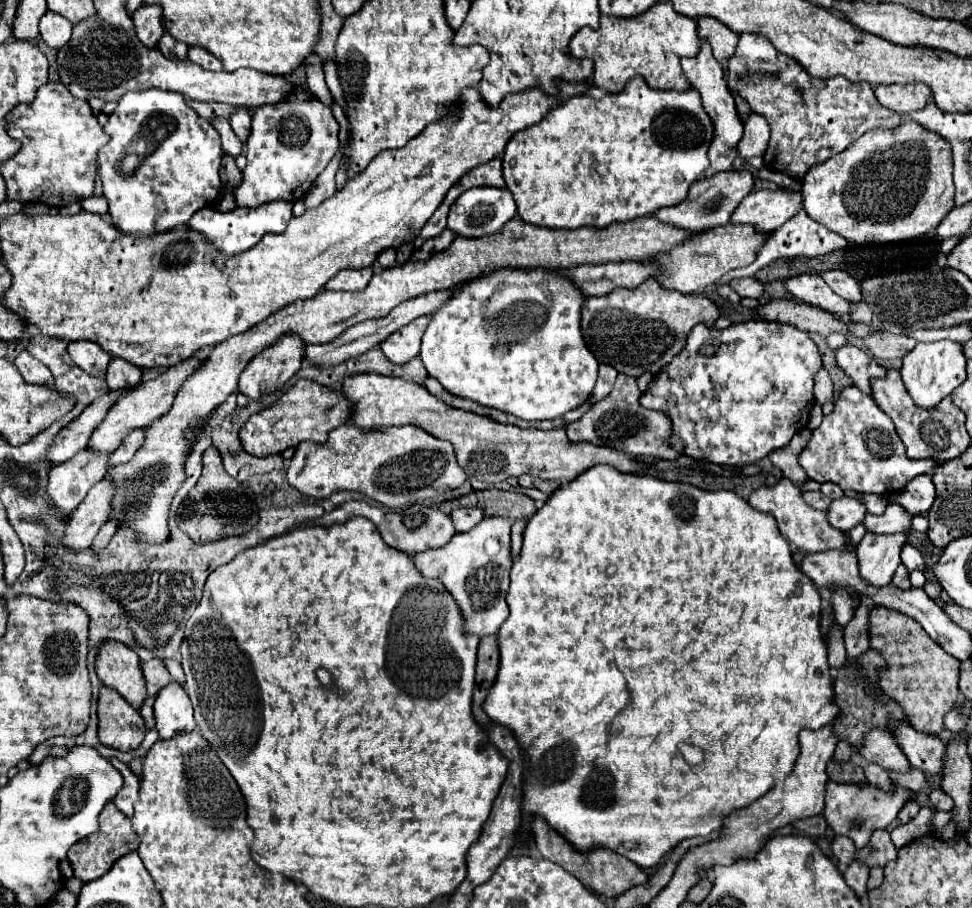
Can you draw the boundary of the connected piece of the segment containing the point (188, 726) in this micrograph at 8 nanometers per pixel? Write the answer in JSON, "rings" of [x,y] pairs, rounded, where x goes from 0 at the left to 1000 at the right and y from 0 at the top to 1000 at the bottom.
{"rings":[[[175,752],[163,763],[158,772],[158,790],[165,814],[177,814],[183,807],[204,805],[195,770],[183,752]]]}

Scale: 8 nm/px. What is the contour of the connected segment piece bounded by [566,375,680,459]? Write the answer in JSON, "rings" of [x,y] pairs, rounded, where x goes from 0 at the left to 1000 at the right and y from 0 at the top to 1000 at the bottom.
{"rings":[[[636,413],[632,428],[615,444],[611,444],[595,464],[582,470],[584,483],[605,486],[611,490],[626,490],[636,497],[644,497],[648,501],[663,503],[681,503],[681,506],[698,506],[700,501],[687,490],[687,481],[691,477],[689,461],[677,453],[667,453],[658,446],[658,428],[654,426],[654,417],[646,413]]]}

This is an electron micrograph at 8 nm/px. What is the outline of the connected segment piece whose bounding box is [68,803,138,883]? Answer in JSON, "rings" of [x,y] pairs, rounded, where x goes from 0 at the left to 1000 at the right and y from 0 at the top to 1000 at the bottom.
{"rings":[[[111,884],[105,895],[103,895],[103,915],[99,920],[93,920],[91,924],[84,924],[72,933],[70,948],[76,957],[76,966],[82,968],[84,972],[97,970],[99,966],[105,966],[126,942],[142,935],[142,924],[140,915],[134,909],[134,902],[126,898],[115,884]]]}

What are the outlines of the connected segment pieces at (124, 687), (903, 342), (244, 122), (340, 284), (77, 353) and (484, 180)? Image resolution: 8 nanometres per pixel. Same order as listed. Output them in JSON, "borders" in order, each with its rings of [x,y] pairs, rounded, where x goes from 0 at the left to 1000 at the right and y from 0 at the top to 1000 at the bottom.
{"borders":[[[[109,706],[103,713],[99,741],[109,757],[121,761],[138,781],[144,781],[152,768],[144,726],[121,706]]],[[[909,365],[909,367],[903,367],[903,369],[891,371],[889,380],[903,395],[924,395],[924,393],[930,393],[934,387],[938,387],[942,382],[942,373]]],[[[245,120],[239,129],[237,129],[237,138],[243,146],[243,151],[253,157],[253,151],[257,149],[257,127],[251,120]]],[[[383,294],[352,296],[337,309],[335,318],[340,318],[340,320],[372,320],[372,318],[377,318],[383,303],[385,303]]],[[[72,376],[70,391],[78,404],[93,411],[95,415],[109,415],[109,404],[113,400],[113,391],[97,376]]],[[[506,175],[502,180],[496,180],[488,186],[484,186],[471,202],[471,206],[475,210],[484,208],[484,206],[498,206],[498,204],[506,204],[506,206],[519,206],[519,195],[516,195],[516,177],[514,175]]]]}

